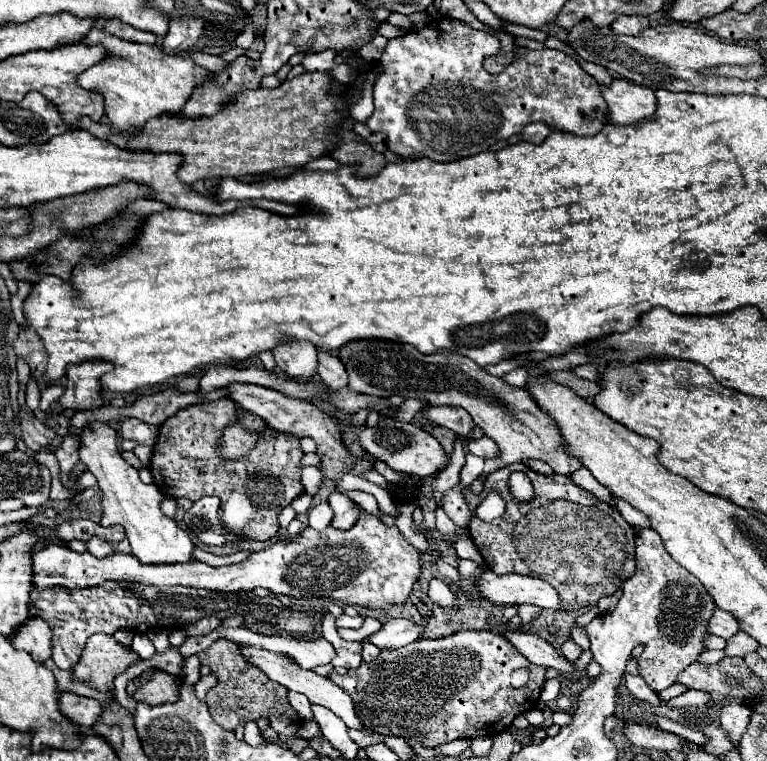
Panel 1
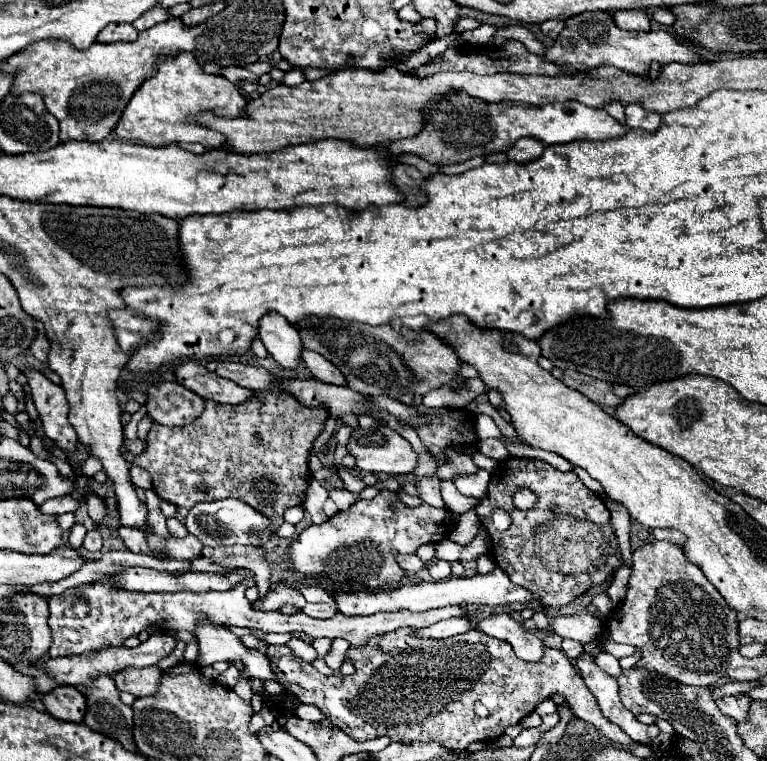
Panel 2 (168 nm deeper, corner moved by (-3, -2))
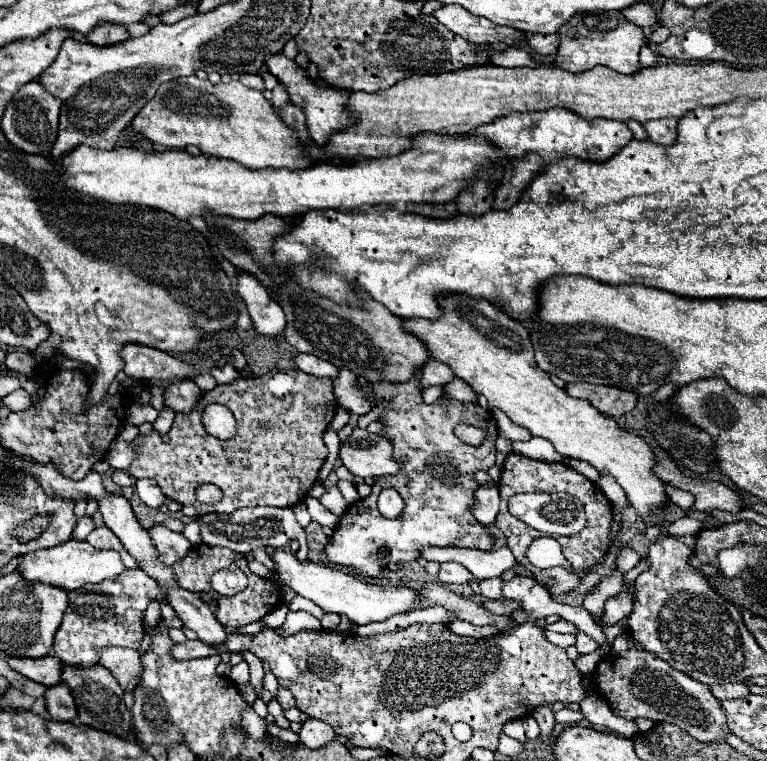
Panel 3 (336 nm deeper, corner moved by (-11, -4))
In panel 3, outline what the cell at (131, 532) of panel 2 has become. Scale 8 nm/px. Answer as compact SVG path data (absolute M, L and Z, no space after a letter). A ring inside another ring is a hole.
M156 523L148 529L152 541L154 541L154 547L158 551L158 559L160 563L164 565L172 565L176 561L180 561L180 557L186 557L188 549L192 547L188 543L188 539L182 535L182 533L176 533L176 531L170 531L168 527L164 527L162 523Z

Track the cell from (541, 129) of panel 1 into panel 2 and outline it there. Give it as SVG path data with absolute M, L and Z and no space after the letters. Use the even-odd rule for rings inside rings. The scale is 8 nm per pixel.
M520 139L514 143L514 147L506 153L510 161L516 161L516 163L528 163L528 161L534 161L542 155L544 151L544 143L538 143L538 139Z

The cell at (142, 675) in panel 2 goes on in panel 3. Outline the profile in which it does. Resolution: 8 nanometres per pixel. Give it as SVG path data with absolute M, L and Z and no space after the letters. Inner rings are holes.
M108 647L100 651L102 667L110 669L110 673L118 679L124 691L134 691L140 683L140 651L126 647Z

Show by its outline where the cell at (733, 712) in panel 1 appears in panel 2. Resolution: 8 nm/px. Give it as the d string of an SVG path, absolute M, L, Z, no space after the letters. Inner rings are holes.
M732 695L732 697L722 697L716 699L716 705L720 707L720 711L724 711L724 715L734 717L736 721L742 721L748 717L748 707L750 707L750 697L748 695Z

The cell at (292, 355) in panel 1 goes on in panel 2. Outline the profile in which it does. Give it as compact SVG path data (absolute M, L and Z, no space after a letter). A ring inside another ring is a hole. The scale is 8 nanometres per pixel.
M270 311L258 321L258 337L266 351L286 369L296 369L300 365L302 343L296 327L292 327L280 313Z

